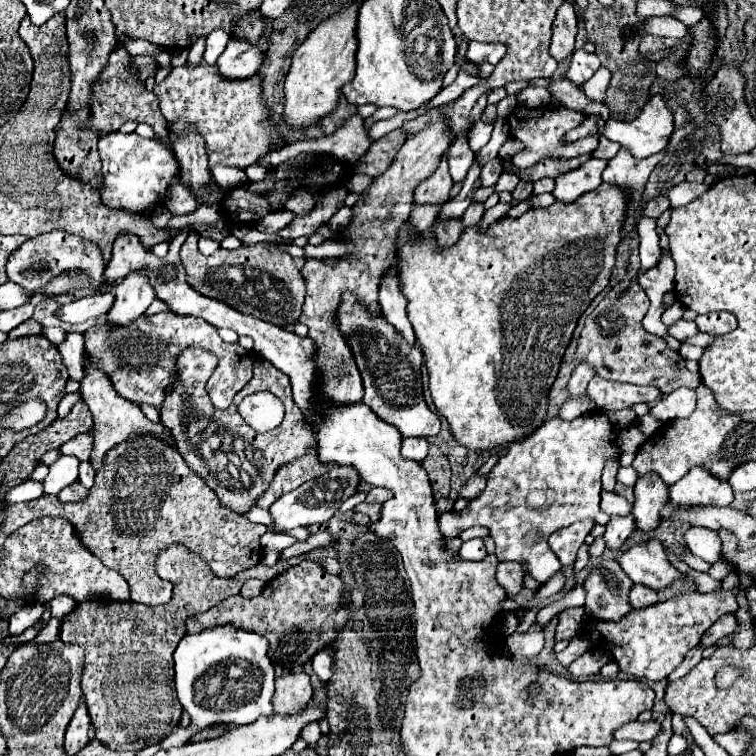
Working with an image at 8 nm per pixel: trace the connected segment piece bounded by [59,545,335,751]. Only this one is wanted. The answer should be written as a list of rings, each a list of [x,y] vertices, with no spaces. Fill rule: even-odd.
[[[171,545],[163,549],[155,562],[159,577],[173,583],[173,597],[159,607],[137,605],[133,601],[107,601],[91,599],[77,603],[75,609],[61,621],[61,641],[77,643],[85,647],[85,669],[81,675],[81,689],[89,709],[95,737],[109,749],[129,751],[143,749],[143,745],[159,743],[179,723],[181,703],[173,685],[173,651],[185,635],[185,619],[215,607],[229,595],[237,595],[247,579],[269,581],[277,573],[301,563],[303,559],[321,561],[335,557],[333,549],[315,549],[309,555],[299,555],[289,563],[277,563],[273,567],[255,565],[245,573],[231,579],[213,575],[209,565],[183,545]]]

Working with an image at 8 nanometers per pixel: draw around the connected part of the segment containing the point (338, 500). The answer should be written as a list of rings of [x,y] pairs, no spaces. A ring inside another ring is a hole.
[[[333,469],[331,473],[325,475],[325,491],[317,491],[317,487],[305,483],[305,485],[293,489],[293,491],[281,495],[269,507],[269,513],[271,513],[271,519],[273,519],[273,531],[275,533],[289,533],[295,527],[307,527],[307,525],[313,525],[313,523],[329,521],[339,511],[343,501],[349,499],[351,495],[355,495],[359,479],[361,477],[359,477],[357,469],[351,469],[351,475],[345,473],[343,469]]]

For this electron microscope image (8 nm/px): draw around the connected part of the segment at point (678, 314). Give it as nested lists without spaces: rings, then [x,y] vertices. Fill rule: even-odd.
[[[677,301],[677,305],[671,305],[671,307],[667,307],[667,309],[663,311],[661,321],[663,321],[663,323],[665,323],[665,327],[669,329],[671,325],[675,325],[675,323],[683,317],[683,313],[685,313],[685,307]]]

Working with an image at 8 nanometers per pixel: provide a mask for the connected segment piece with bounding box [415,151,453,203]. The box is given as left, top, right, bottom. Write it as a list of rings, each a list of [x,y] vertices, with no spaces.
[[[449,151],[443,153],[439,167],[433,171],[433,177],[427,177],[415,189],[415,203],[443,203],[449,199],[453,179],[449,175]]]

